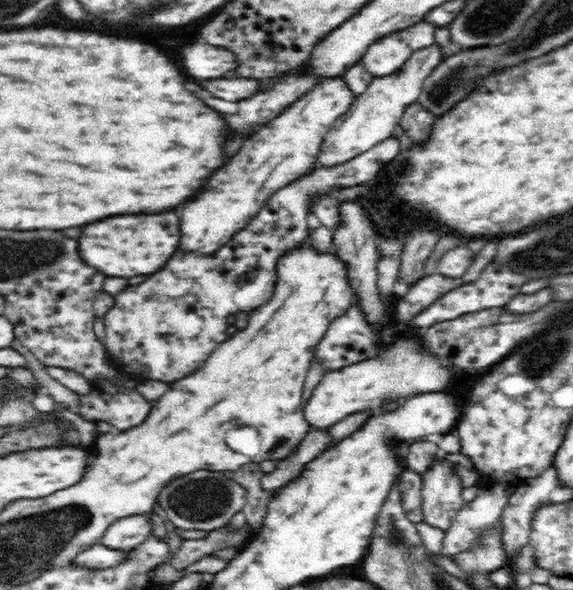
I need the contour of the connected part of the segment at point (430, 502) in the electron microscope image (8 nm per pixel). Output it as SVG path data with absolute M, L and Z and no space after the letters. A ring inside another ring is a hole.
M441 456L430 473L423 476L422 521L432 528L448 532L456 512L466 503L461 497L462 490L460 478L453 474L450 464Z

